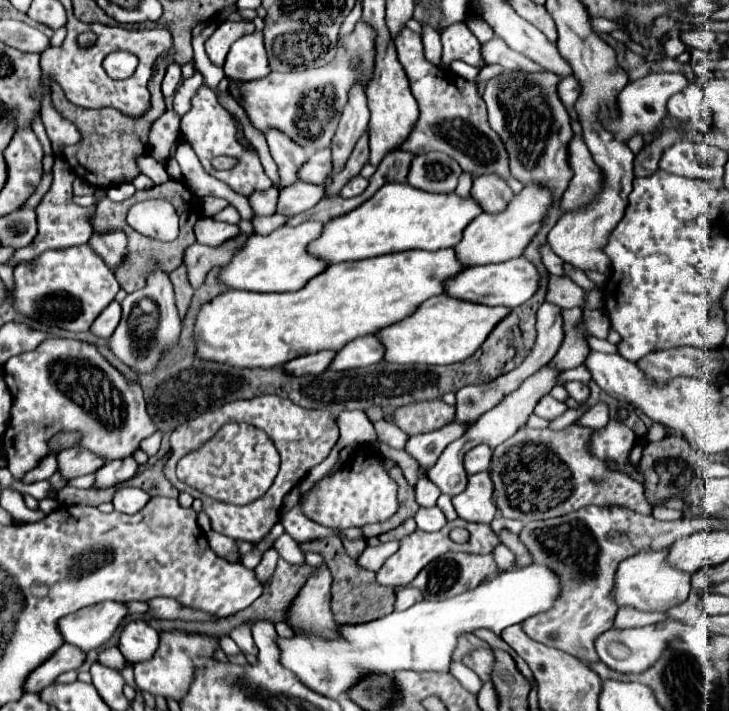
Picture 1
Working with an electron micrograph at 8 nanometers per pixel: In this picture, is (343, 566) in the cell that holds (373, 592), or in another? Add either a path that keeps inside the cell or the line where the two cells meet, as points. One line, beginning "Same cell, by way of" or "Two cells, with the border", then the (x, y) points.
Same cell, by way of (357, 582)

